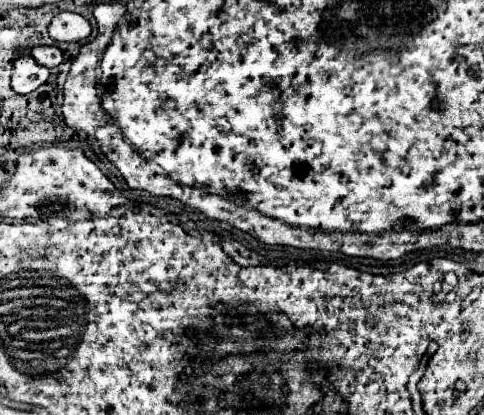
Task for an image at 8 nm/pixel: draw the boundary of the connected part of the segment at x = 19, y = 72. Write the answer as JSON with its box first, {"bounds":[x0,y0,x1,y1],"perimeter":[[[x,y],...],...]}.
{"bounds":[12,55,50,95],"perimeter":[[[22,55],[14,61],[14,73],[12,73],[12,89],[20,95],[32,93],[42,83],[46,83],[50,71],[42,65],[38,65],[32,55]]]}

